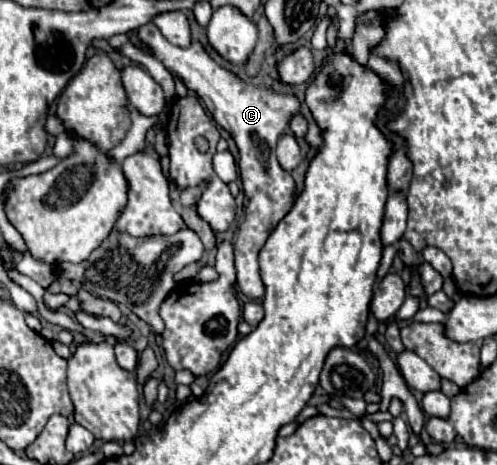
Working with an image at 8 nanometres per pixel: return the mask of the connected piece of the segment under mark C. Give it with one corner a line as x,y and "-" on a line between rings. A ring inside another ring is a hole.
146,24
138,28
138,38
148,44
154,52
156,58
164,62
164,66
176,74
186,88
194,90
214,116
214,120
228,130
240,150
240,178
242,178
242,188
244,194
248,196
250,204
246,208
246,220
242,222
238,230
238,238
234,244
234,260
236,260
236,272
238,272
238,290
246,294
248,298
262,298
264,296
264,284
260,280
258,272
258,252
264,246
264,242
270,236
270,230
286,216
286,212
294,204
294,180
292,176
282,170
282,166
276,160
276,142
280,134
284,132
288,124
288,116
296,114
300,108
300,102
296,96
284,96
284,94
274,94
256,86
246,84
242,78
238,78
234,72
222,68
216,64
202,42
194,40
188,48
180,48
170,44
162,32
154,24

